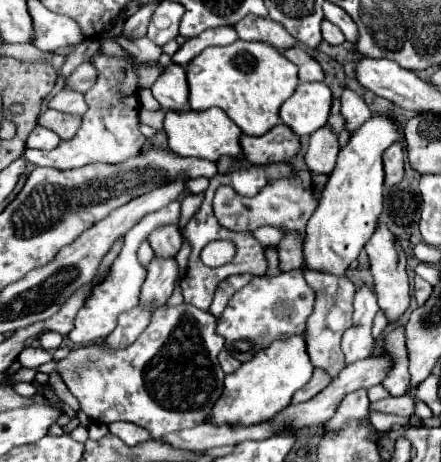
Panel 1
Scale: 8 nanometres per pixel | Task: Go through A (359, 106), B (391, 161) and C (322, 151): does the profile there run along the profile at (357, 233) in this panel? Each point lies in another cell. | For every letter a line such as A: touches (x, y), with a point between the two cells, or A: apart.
A: touches (362, 124)
B: touches (382, 162)
C: touches (335, 163)

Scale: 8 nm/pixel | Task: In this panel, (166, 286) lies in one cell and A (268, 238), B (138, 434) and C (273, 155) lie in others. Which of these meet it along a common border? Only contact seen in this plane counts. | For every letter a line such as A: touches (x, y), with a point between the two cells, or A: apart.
A: apart
B: apart
C: apart

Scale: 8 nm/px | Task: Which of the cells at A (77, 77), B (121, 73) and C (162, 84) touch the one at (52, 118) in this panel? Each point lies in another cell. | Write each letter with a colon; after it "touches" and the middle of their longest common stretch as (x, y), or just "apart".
A: apart
B: touches (75, 131)
C: apart

